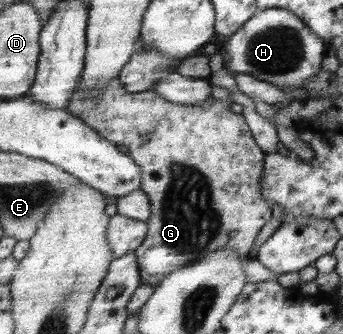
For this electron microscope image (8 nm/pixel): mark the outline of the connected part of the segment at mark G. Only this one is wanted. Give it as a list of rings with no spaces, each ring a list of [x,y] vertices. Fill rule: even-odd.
[[[119,77],[109,83],[101,95],[91,95],[89,99],[85,99],[83,87],[79,86],[66,110],[84,120],[112,143],[125,145],[142,168],[142,191],[152,203],[152,216],[147,222],[148,237],[135,252],[143,282],[158,287],[162,279],[173,271],[216,253],[222,247],[232,247],[247,262],[260,229],[272,219],[272,215],[271,203],[262,197],[266,152],[254,139],[245,115],[230,110],[234,101],[209,99],[198,105],[177,104],[156,90],[132,93]],[[90,98],[96,98],[99,105],[85,107],[85,101]]]

